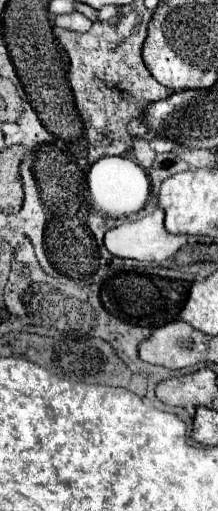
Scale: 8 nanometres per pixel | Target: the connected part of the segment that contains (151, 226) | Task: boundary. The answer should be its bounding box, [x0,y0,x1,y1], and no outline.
[104,207,188,263]

